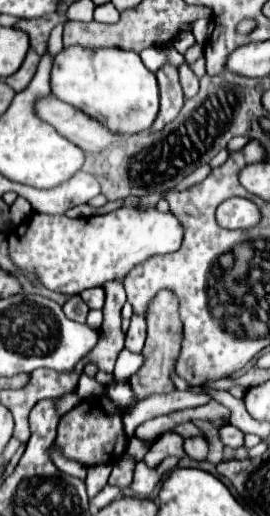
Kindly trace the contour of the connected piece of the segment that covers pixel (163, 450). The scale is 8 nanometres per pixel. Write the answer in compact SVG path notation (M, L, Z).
M168 431L168 433L164 433L158 441L154 441L154 447L148 449L148 451L154 451L154 455L146 455L144 461L146 461L150 467L154 467L156 463L160 463L162 459L166 459L166 457L170 457L170 455L174 455L174 457L180 459L180 457L186 455L182 445L184 445L184 437L178 435L176 431Z

